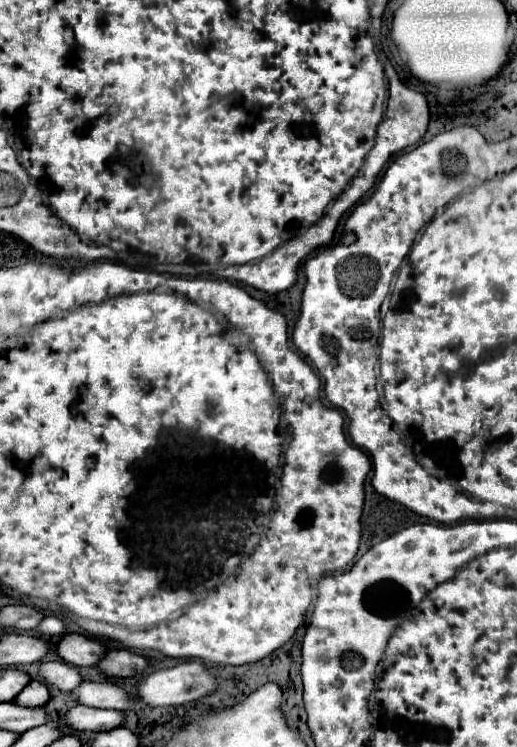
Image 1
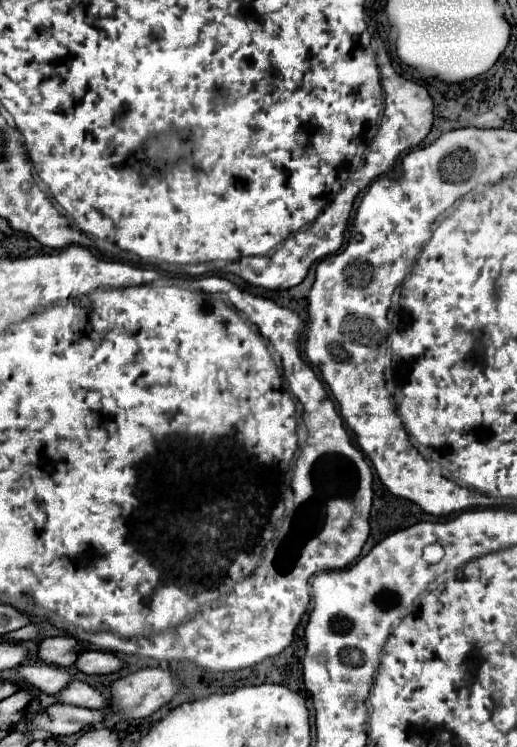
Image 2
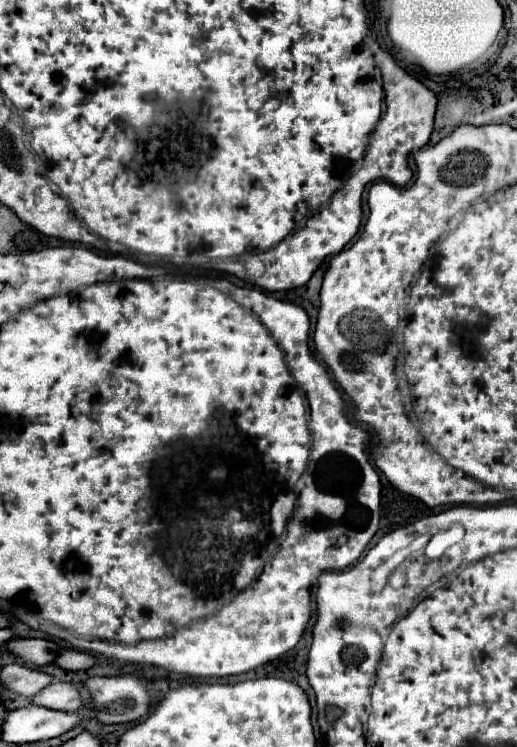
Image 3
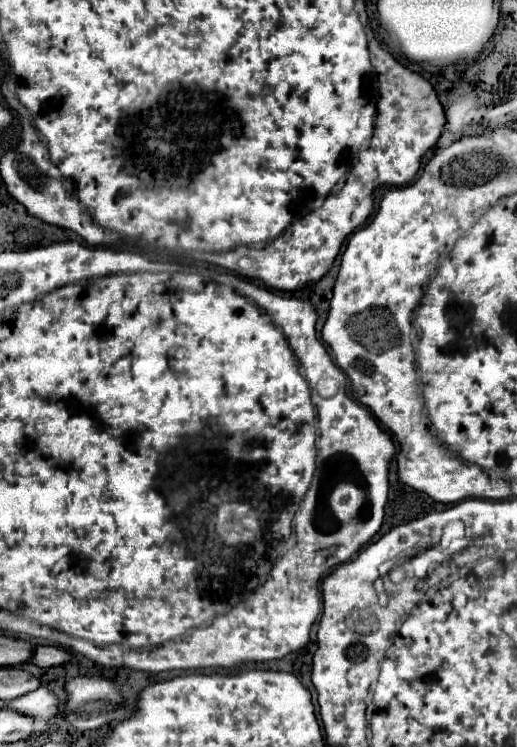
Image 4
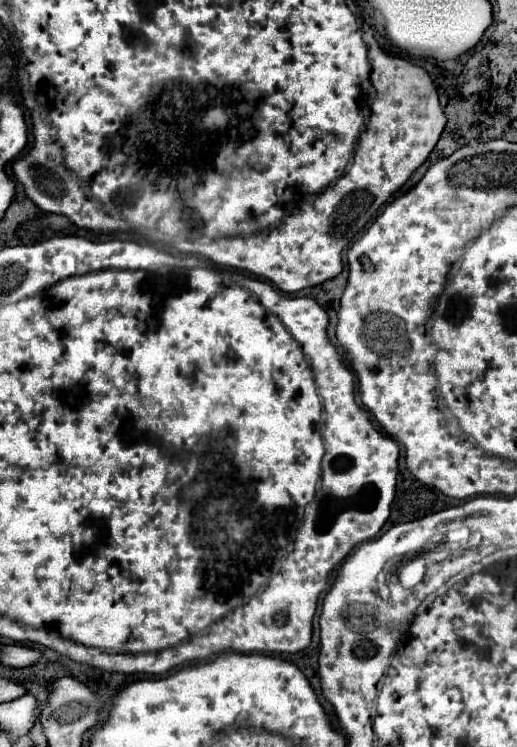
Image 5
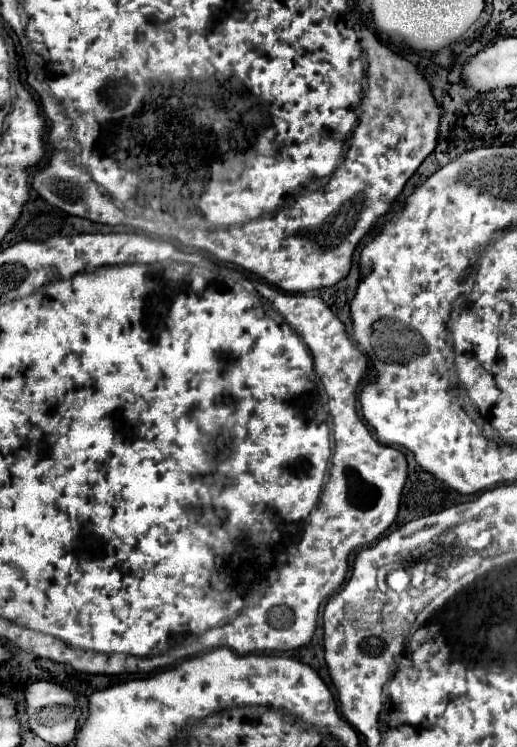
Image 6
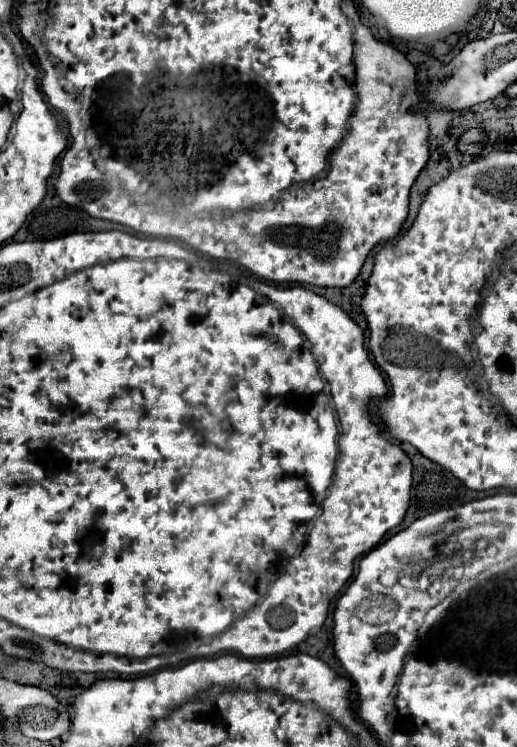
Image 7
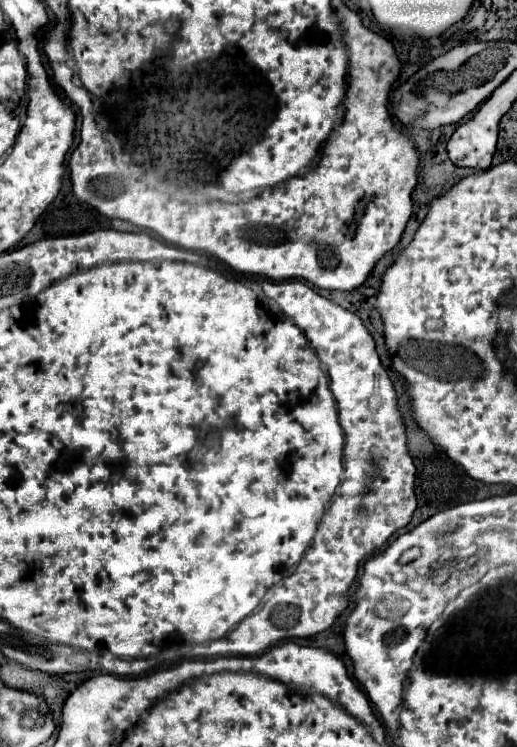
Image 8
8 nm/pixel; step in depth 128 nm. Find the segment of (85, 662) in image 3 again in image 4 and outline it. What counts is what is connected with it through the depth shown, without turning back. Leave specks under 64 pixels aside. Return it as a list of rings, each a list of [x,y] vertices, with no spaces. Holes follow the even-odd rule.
[[[36,646],[34,654],[32,654],[32,664],[40,666],[40,668],[50,668],[50,666],[60,666],[70,662],[72,656],[62,650],[62,648],[54,648],[54,646]]]

